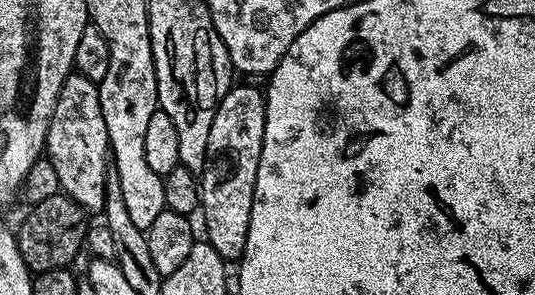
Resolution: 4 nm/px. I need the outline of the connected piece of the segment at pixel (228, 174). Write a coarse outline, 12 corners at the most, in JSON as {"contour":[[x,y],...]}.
{"contour":[[234,84],[199,175],[204,237],[247,248],[265,96]]}

